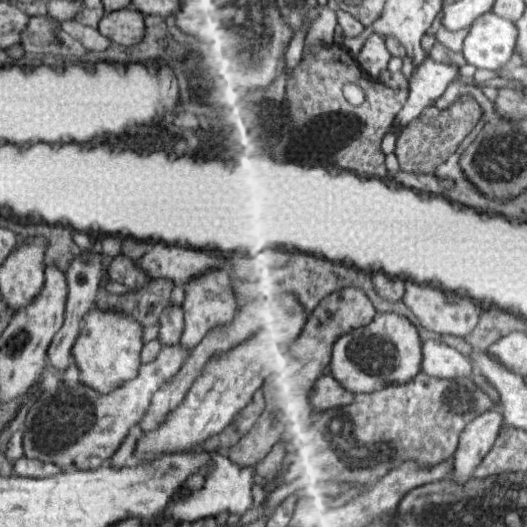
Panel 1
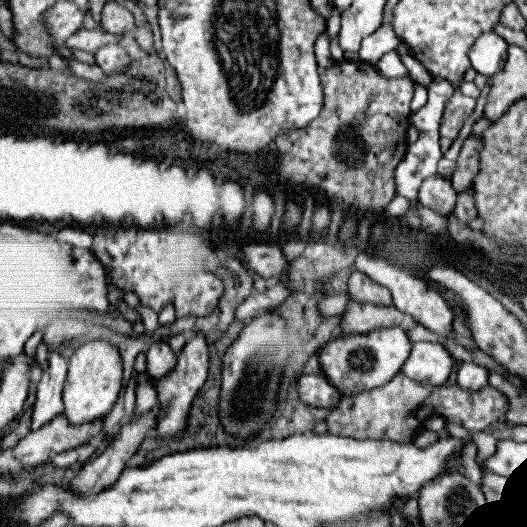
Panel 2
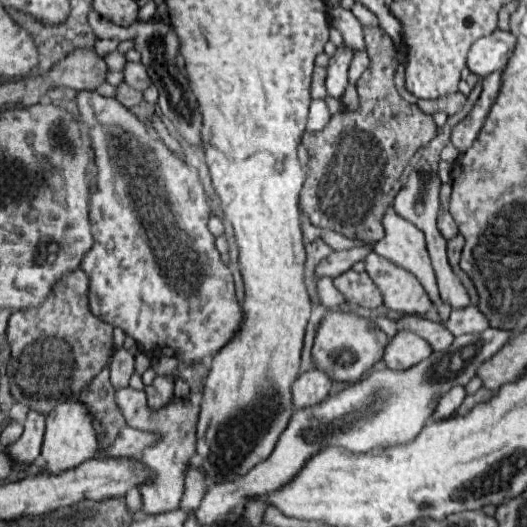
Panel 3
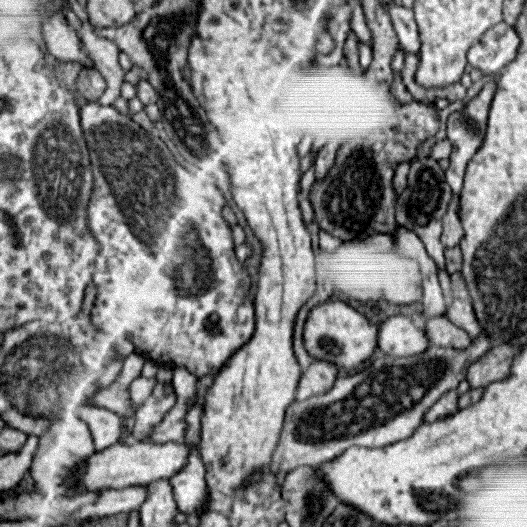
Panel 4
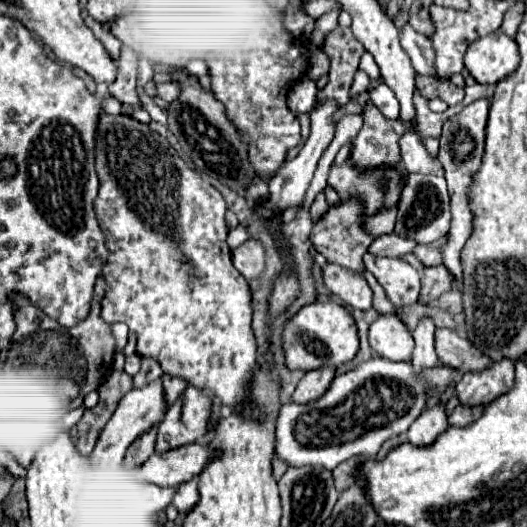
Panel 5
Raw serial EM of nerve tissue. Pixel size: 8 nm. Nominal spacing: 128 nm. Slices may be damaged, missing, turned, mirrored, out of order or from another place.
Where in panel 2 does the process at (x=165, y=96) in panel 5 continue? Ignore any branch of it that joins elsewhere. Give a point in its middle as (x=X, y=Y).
(x=111, y=59)

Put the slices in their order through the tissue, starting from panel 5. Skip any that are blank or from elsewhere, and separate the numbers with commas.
5, 4, 3, 2, 1

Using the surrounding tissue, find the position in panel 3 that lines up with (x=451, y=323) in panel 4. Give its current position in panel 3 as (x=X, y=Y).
(x=448, y=329)

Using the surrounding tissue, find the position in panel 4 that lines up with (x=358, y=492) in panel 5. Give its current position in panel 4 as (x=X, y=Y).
(x=361, y=486)

